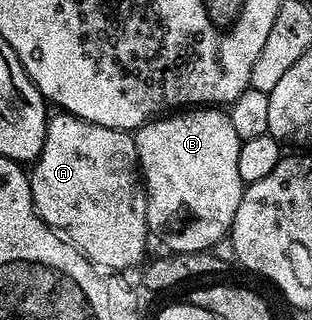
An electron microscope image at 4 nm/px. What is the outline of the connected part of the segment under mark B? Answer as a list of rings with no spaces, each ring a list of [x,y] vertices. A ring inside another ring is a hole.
[[[191,106],[186,110],[175,110],[162,118],[152,118],[140,128],[134,129],[135,145],[139,155],[139,167],[143,174],[143,182],[147,190],[147,227],[152,233],[159,235],[159,240],[164,244],[164,249],[171,252],[205,252],[214,249],[219,239],[226,237],[231,231],[231,223],[237,214],[237,206],[243,197],[245,187],[241,174],[237,174],[237,154],[239,153],[239,140],[237,133],[233,130],[233,122],[230,121],[228,113],[219,106]]]

